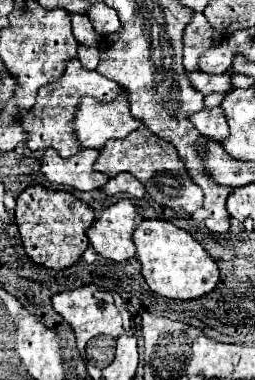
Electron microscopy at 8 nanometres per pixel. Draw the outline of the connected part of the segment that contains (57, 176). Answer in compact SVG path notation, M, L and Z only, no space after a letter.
M45 149L41 159L41 173L51 183L69 185L77 191L101 189L107 183L103 173L93 173L93 163L97 161L97 149L83 149L81 153L63 159L55 149Z

